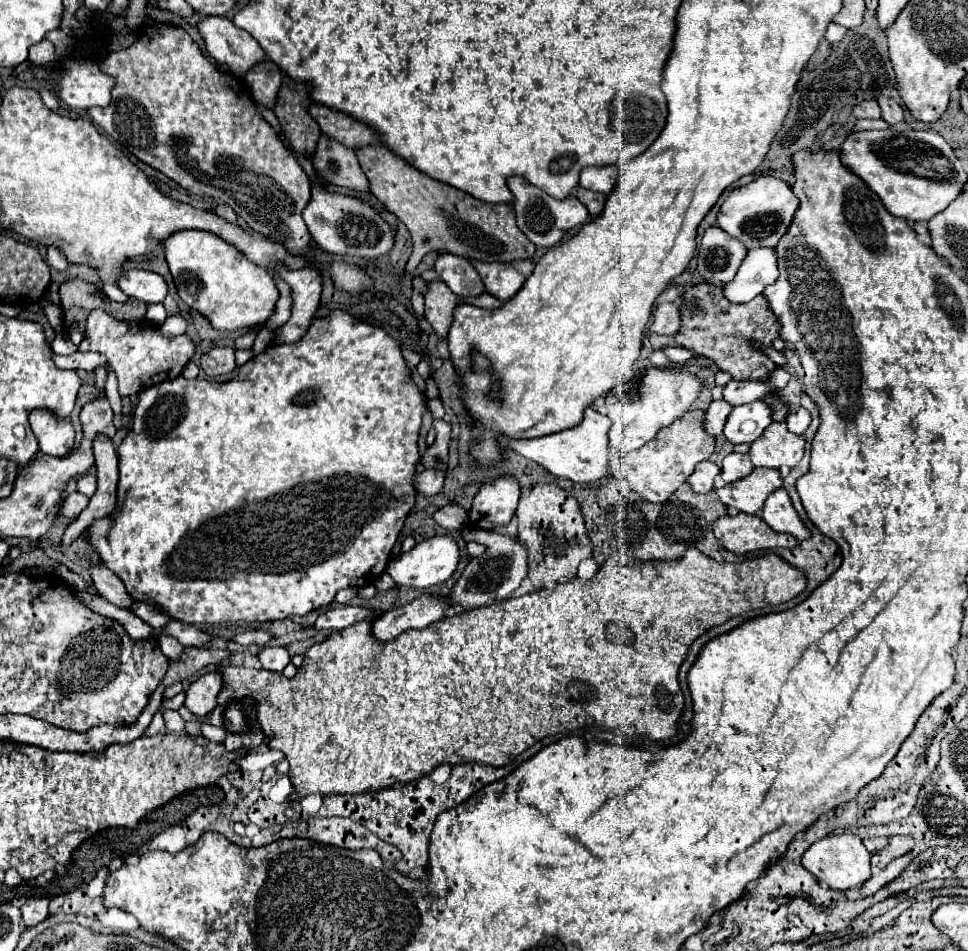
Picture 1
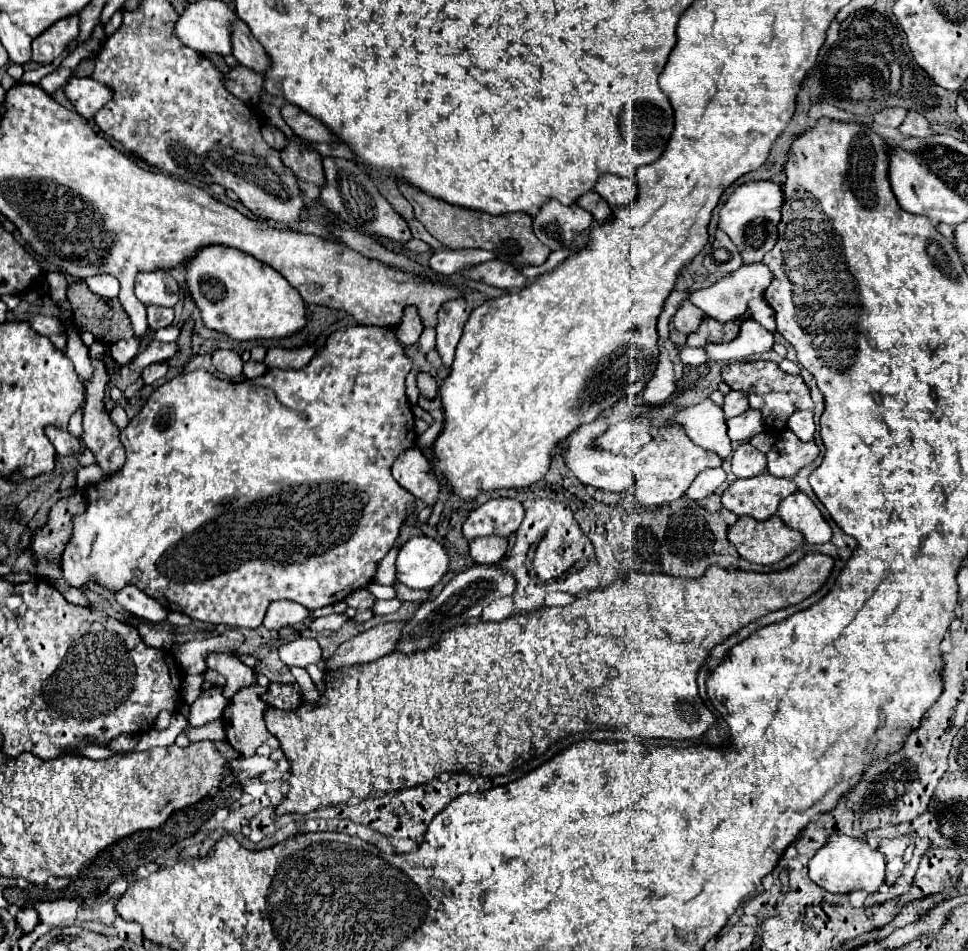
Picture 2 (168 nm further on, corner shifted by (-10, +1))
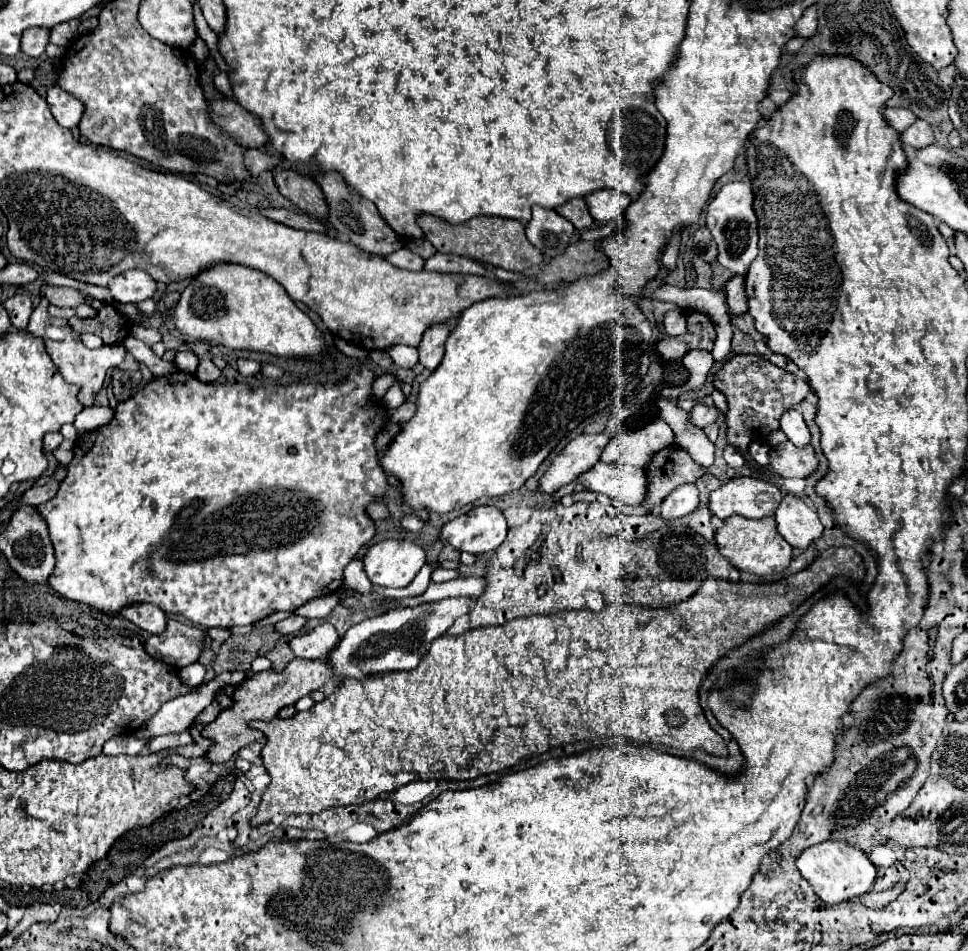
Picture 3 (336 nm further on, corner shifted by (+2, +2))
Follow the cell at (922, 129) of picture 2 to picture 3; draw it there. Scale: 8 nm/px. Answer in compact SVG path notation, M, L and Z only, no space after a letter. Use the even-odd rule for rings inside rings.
M918 119L912 127L908 127L904 133L902 133L902 143L912 147L912 149L924 149L926 145L934 145L934 133L932 133L932 127Z

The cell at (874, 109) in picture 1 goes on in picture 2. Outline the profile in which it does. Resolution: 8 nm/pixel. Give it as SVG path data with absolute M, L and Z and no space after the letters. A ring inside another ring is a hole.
M884 108L880 112L874 114L874 122L880 126L890 126L890 128L898 128L902 124L906 116L904 108Z

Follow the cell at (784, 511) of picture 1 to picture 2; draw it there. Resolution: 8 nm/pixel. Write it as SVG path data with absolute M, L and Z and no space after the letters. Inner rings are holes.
M794 492L784 498L778 506L778 516L788 528L802 532L808 544L824 544L832 538L832 528L822 518L814 502L802 492Z

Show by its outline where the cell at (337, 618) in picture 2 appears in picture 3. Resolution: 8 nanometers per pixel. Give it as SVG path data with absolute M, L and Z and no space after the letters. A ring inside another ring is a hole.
M290 615L290 617L282 619L282 621L278 621L278 623L274 625L274 629L276 629L278 633L282 633L282 635L292 635L292 633L296 633L298 629L302 629L302 627L304 627L304 623L306 623L306 619L304 619L304 617Z

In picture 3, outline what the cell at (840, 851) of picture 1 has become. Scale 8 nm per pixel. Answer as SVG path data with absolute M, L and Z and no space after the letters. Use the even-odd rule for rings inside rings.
M826 841L808 847L796 861L796 867L800 869L802 877L812 885L814 893L826 903L836 905L842 901L850 901L854 897L864 895L870 891L874 879L876 879L876 867L870 863L864 851L858 847L852 847L844 841Z

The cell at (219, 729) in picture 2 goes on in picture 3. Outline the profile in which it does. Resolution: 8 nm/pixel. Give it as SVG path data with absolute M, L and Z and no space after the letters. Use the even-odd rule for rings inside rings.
M116 735L102 747L104 755L140 755L146 749L150 739L134 739L132 735Z

